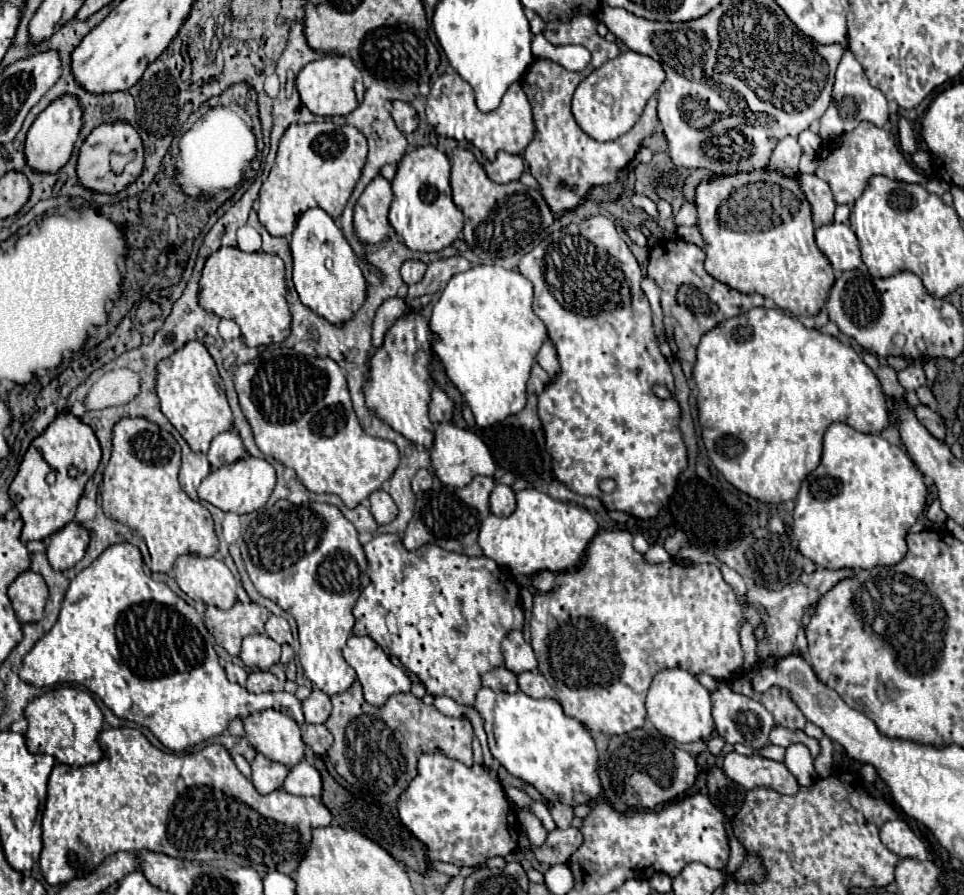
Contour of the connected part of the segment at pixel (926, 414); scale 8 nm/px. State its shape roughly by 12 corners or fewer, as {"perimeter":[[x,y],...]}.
{"perimeter":[[923,404],[915,406],[917,420],[939,440],[945,438],[943,418]]}

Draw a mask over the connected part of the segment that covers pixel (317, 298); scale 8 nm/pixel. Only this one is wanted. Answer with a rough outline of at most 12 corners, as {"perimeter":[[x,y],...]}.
{"perimeter":[[309,208],[291,234],[301,302],[333,326],[367,300],[343,230]]}

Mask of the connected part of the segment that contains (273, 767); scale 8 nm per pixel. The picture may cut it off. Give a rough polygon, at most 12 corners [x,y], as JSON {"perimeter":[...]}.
{"perimeter":[[263,754],[251,762],[251,780],[259,794],[283,786],[289,768]]}

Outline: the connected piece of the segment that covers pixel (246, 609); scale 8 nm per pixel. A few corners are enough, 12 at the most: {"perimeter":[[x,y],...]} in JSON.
{"perimeter":[[237,602],[229,610],[207,606],[205,624],[237,656],[241,640],[263,634],[271,613]]}

